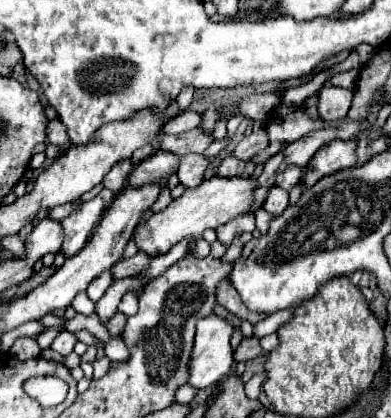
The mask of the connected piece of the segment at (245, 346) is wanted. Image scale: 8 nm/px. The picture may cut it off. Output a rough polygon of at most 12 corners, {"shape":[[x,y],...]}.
{"shape":[[244,338],[234,350],[234,362],[262,354],[258,338]]}

